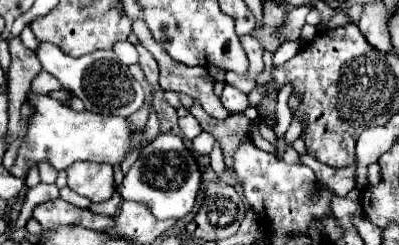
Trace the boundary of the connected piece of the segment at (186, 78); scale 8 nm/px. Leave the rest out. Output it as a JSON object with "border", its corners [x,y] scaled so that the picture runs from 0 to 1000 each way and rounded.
{"border":[[[338,82],[338,90],[333,90],[333,131],[348,147],[353,180],[358,180],[358,188],[383,220],[383,237],[393,245],[398,286],[404,286],[398,343],[404,343],[409,367],[459,376],[459,384],[469,384],[469,392],[479,392],[479,400],[494,400],[494,408],[509,424],[514,457],[519,457],[524,473],[544,482],[544,490],[564,490],[564,482],[574,482],[574,457],[559,441],[549,392],[534,376],[534,327],[529,327],[529,310],[524,310],[524,294],[519,294],[514,269],[464,269],[464,261],[454,261],[454,253],[424,237],[419,212],[414,212],[414,204],[388,171],[388,155],[378,147],[378,131],[373,131],[373,114],[368,114],[368,98],[363,98],[358,82]]]}

